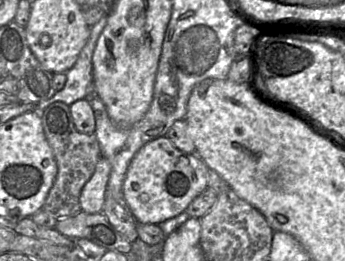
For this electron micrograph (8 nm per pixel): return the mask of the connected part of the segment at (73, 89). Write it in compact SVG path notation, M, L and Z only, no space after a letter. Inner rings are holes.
M103 16L98 25L91 27L89 38L81 50L77 61L65 73L66 82L63 89L57 91L51 98L33 106L33 111L40 118L44 109L54 102L63 102L70 106L72 103L90 96L92 91L92 55L106 22L107 16Z

